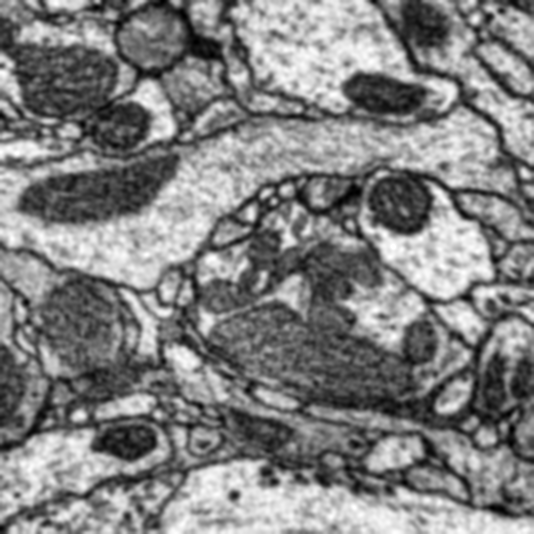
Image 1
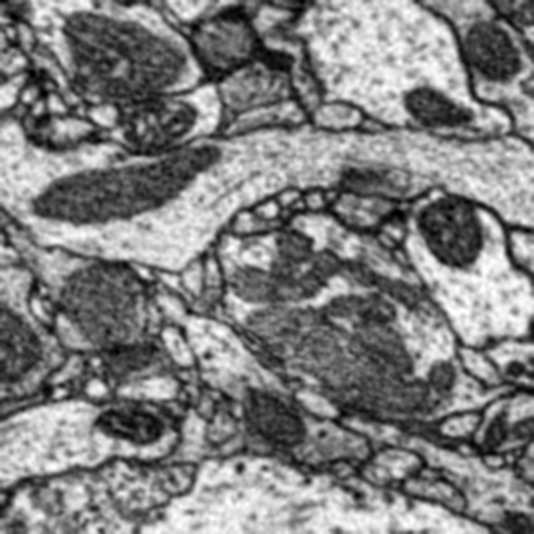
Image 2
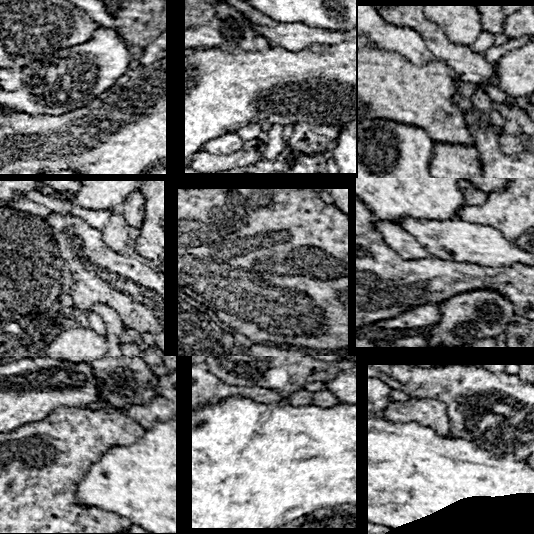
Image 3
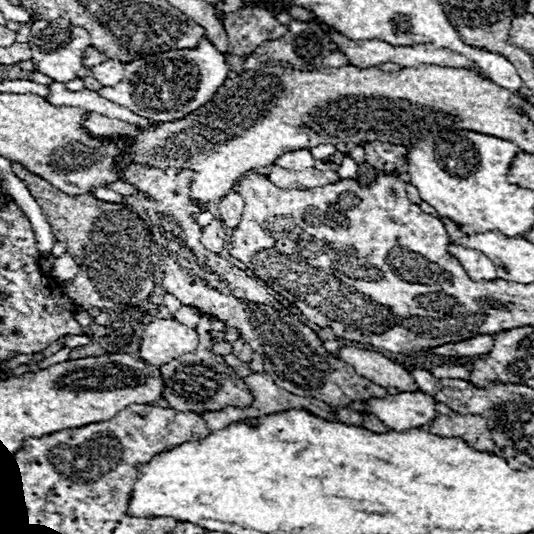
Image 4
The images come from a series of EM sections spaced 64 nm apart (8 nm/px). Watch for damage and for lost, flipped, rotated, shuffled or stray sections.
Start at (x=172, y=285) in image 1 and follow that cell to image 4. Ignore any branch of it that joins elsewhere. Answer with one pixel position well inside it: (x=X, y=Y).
(x=213, y=237)

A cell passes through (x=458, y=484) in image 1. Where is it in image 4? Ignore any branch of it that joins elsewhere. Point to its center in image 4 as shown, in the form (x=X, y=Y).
(x=473, y=429)

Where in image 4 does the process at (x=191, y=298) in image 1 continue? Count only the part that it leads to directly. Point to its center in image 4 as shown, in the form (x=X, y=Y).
(x=230, y=210)

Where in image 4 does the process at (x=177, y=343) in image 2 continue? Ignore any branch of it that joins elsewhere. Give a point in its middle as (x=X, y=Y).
(x=200, y=381)

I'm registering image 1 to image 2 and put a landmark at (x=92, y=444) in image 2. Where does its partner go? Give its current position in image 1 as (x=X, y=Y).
(x=77, y=470)

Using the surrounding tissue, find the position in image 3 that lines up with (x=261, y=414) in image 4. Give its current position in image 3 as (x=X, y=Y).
(x=207, y=411)

